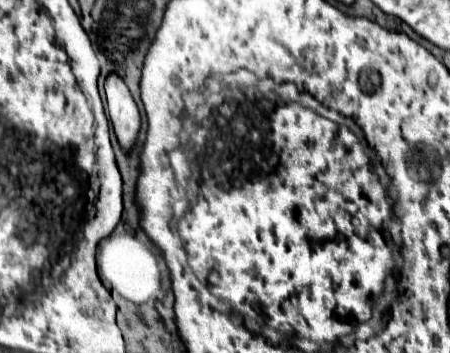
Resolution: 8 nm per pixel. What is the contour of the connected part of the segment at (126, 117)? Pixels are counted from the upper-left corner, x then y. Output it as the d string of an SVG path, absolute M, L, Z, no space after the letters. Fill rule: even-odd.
M115 73L105 81L107 93L107 119L113 125L115 137L125 153L131 153L135 147L139 129L141 129L141 115L139 109L127 89L127 85Z

